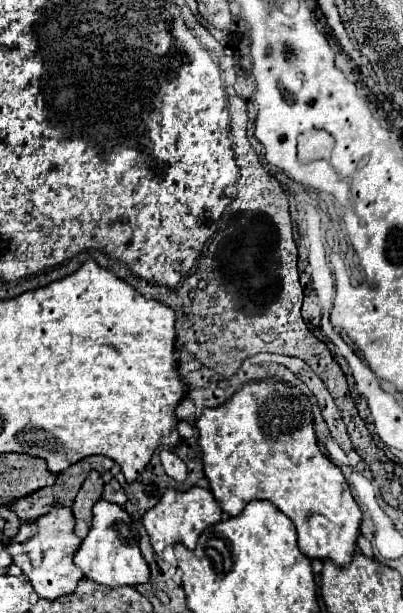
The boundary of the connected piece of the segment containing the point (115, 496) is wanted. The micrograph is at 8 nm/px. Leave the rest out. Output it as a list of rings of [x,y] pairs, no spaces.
[[[113,478],[109,484],[105,484],[105,490],[103,490],[103,498],[109,500],[109,502],[115,502],[119,506],[123,506],[127,502],[127,496],[123,492],[123,488],[119,486],[119,482]]]

